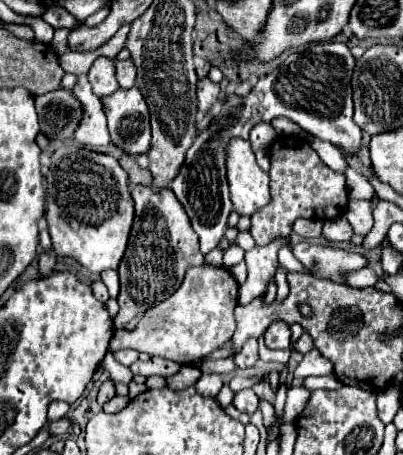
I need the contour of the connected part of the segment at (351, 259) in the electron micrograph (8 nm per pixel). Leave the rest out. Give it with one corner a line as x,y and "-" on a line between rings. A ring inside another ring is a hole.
305,241
297,243
293,247
293,255
313,275
325,275
319,279
327,279
327,281
335,281
335,283
345,283
347,273
367,267
367,257
357,251
337,249
337,247
329,247
329,245
325,245
325,247
309,245

